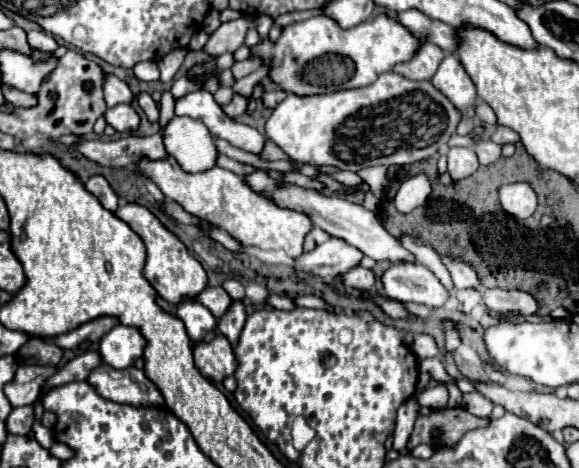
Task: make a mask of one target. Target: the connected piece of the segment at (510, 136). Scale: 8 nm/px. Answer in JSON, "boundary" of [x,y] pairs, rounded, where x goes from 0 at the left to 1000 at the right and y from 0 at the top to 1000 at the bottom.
{"boundary":[[[858,269],[855,286],[848,295],[858,308],[872,308],[872,303],[886,303],[889,308],[889,303],[896,303],[896,291],[883,274],[872,274],[872,269]]]}

